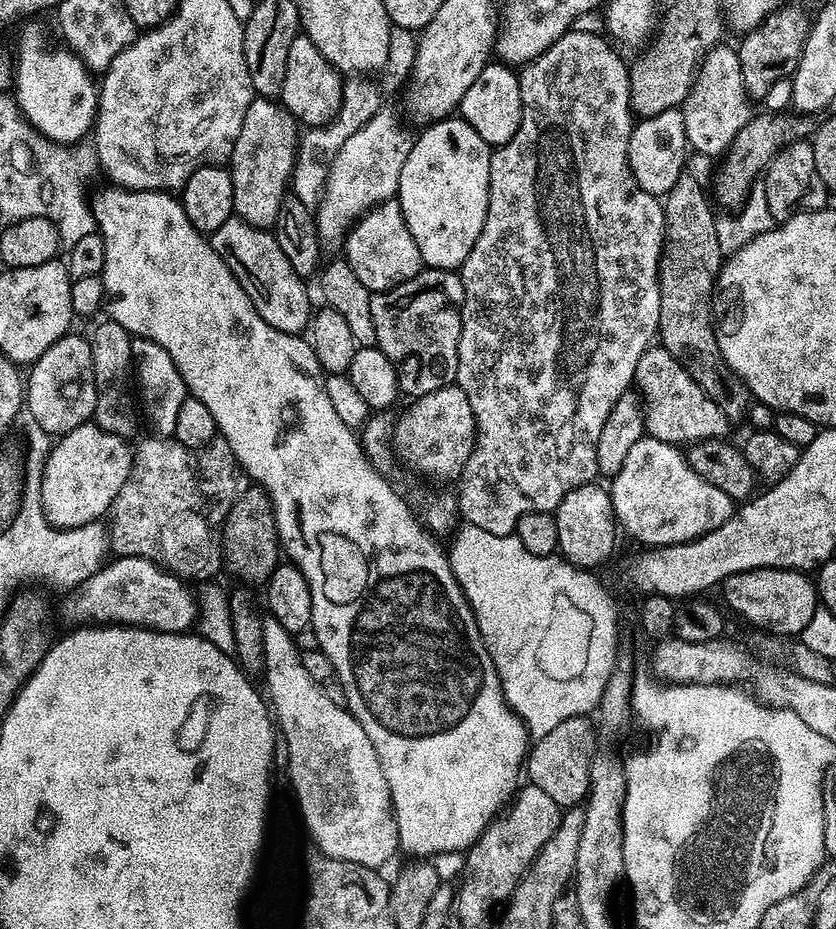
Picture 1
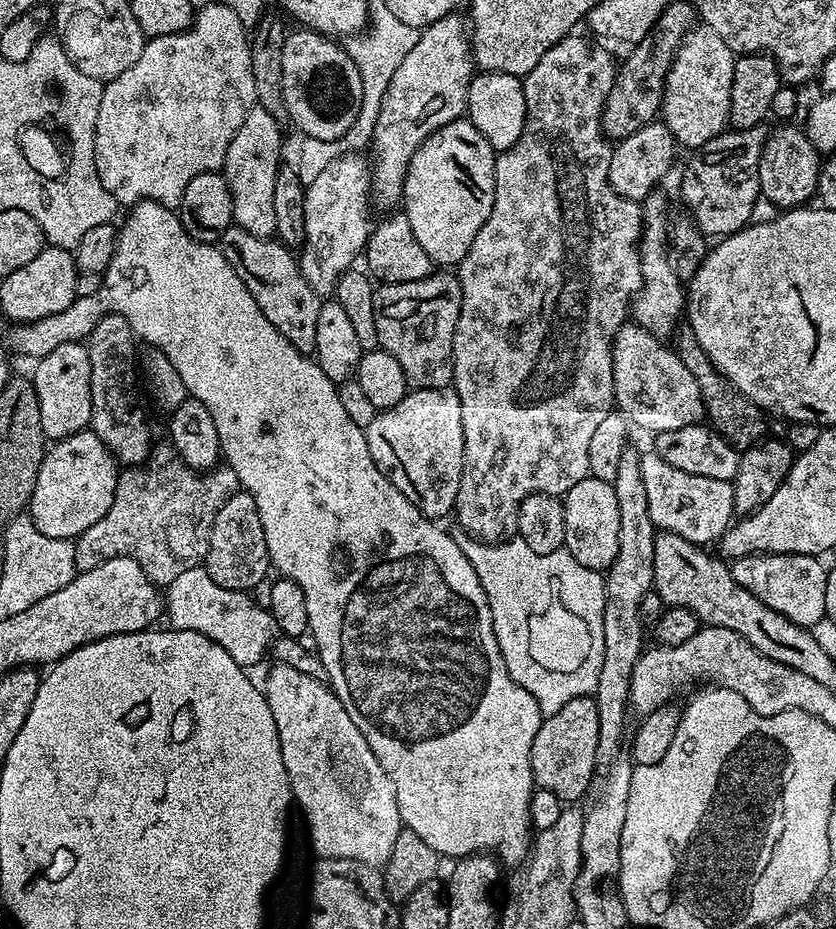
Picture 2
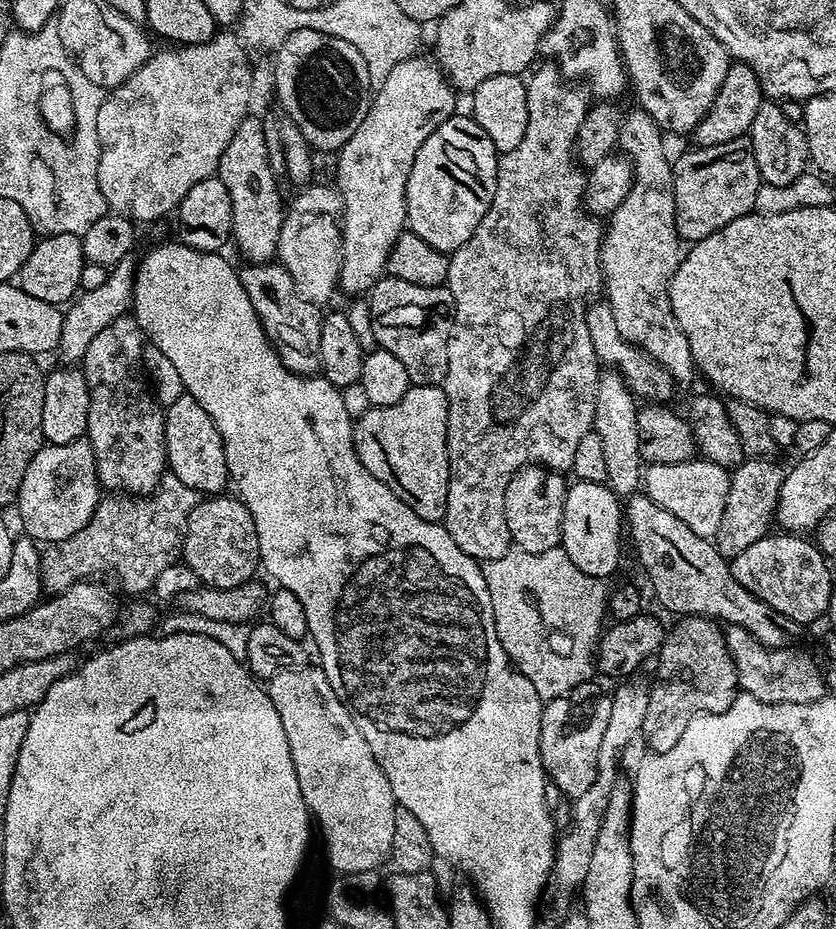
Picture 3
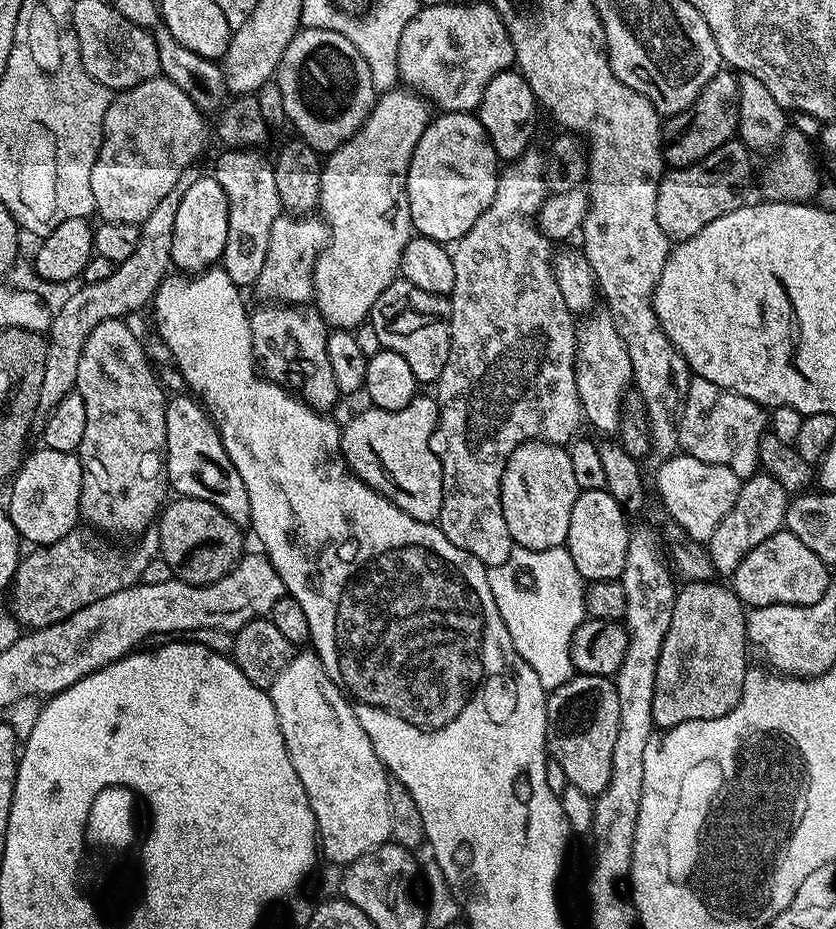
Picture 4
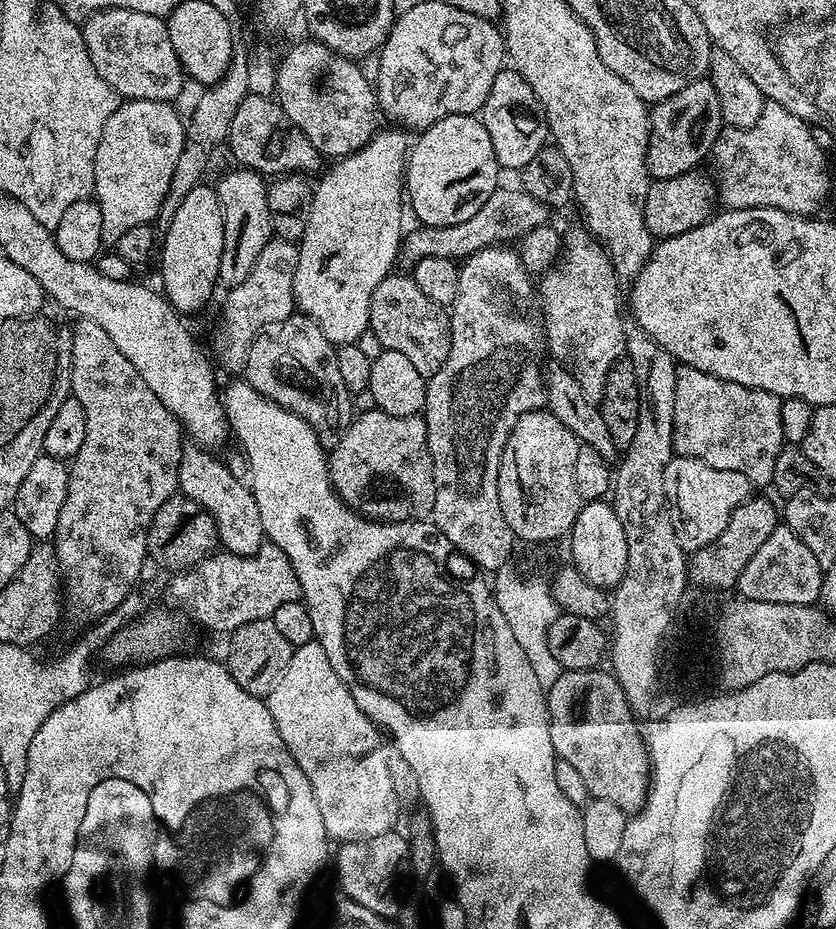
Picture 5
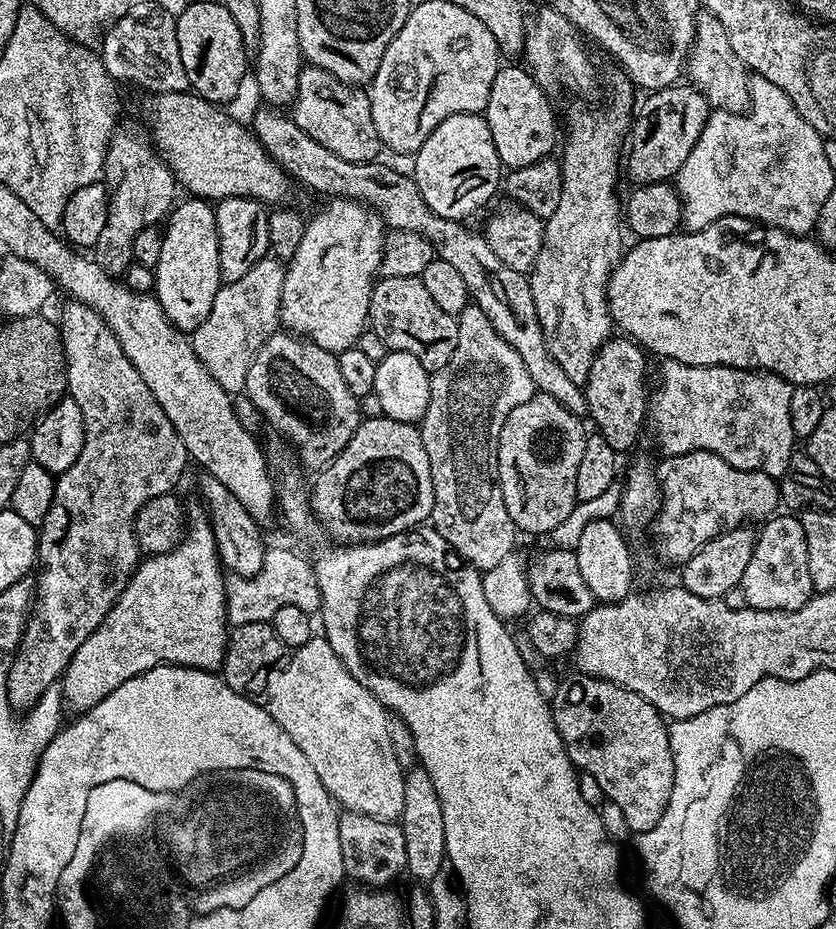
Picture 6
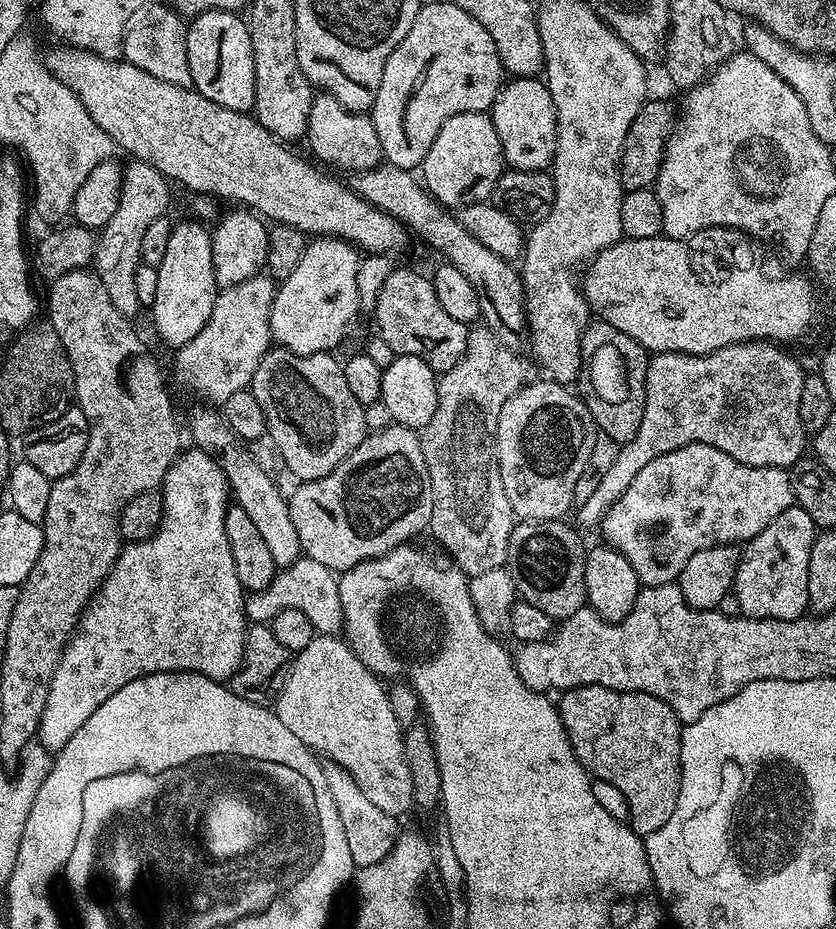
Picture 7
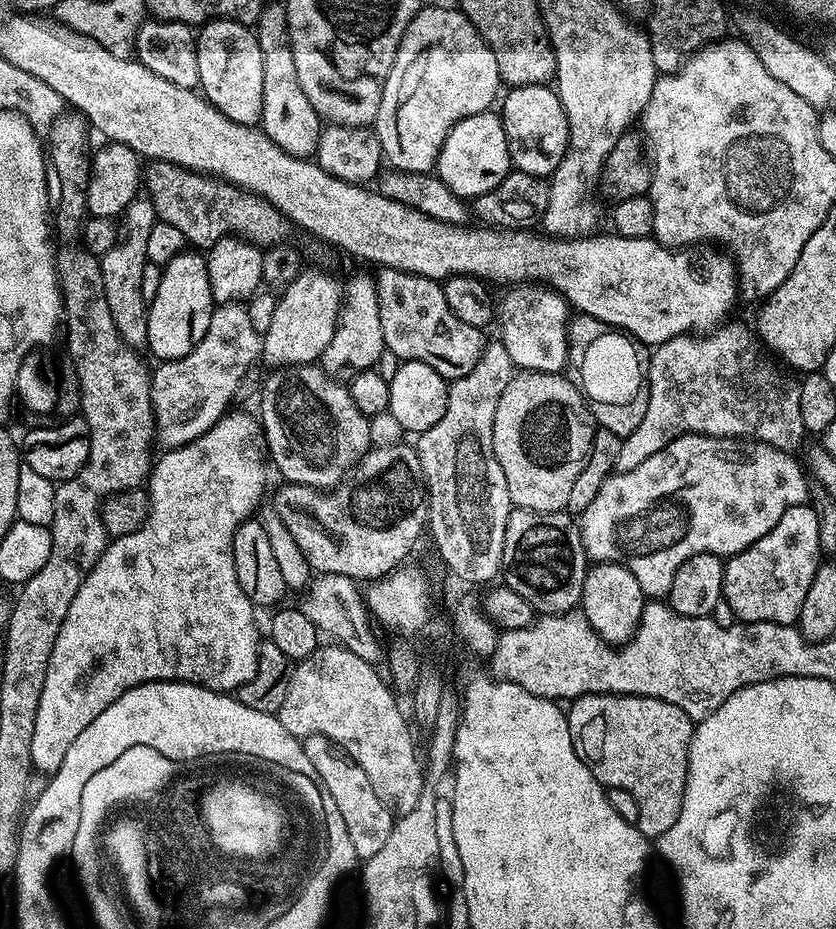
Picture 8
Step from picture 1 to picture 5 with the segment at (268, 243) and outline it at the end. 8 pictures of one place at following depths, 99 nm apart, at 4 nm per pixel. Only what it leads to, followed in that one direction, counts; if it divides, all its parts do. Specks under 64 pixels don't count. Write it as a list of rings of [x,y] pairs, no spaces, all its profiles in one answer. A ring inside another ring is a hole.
[[[293,314],[257,334],[256,341],[248,347],[242,376],[250,386],[254,386],[254,390],[258,390],[258,394],[305,420],[319,436],[320,443],[328,446],[339,437],[342,429],[354,416],[350,394],[344,388],[342,373],[338,371],[336,349],[337,345],[330,343],[313,320],[303,314]]]

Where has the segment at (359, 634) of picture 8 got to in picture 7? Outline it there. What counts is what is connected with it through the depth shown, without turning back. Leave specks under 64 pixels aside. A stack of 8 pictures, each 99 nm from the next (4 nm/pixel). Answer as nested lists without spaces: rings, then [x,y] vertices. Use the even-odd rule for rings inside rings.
[[[301,558],[289,568],[279,569],[266,590],[247,593],[244,614],[252,622],[270,622],[282,610],[302,610],[315,626],[317,633],[334,636],[344,631],[344,611],[340,597],[337,573],[331,572],[322,562]]]

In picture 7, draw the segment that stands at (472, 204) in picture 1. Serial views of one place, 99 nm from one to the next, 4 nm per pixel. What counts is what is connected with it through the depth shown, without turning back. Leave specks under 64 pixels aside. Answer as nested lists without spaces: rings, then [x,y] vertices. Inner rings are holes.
[[[467,112],[454,114],[442,130],[438,130],[438,138],[434,138],[434,146],[426,154],[422,165],[422,183],[429,194],[450,210],[459,210],[468,204],[482,204],[491,197],[500,173],[505,171],[504,151],[498,142],[498,130],[494,130],[494,122],[488,112]]]

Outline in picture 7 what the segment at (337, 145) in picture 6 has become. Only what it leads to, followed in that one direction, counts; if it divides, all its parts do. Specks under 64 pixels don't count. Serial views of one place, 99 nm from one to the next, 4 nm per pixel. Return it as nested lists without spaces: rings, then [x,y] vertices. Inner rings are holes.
[[[327,94],[317,95],[313,99],[308,119],[307,140],[313,154],[317,156],[317,161],[322,160],[336,168],[345,168],[348,174],[376,168],[384,160],[382,142],[378,138],[378,130],[371,115],[346,110],[346,106],[338,102],[338,98]]]

